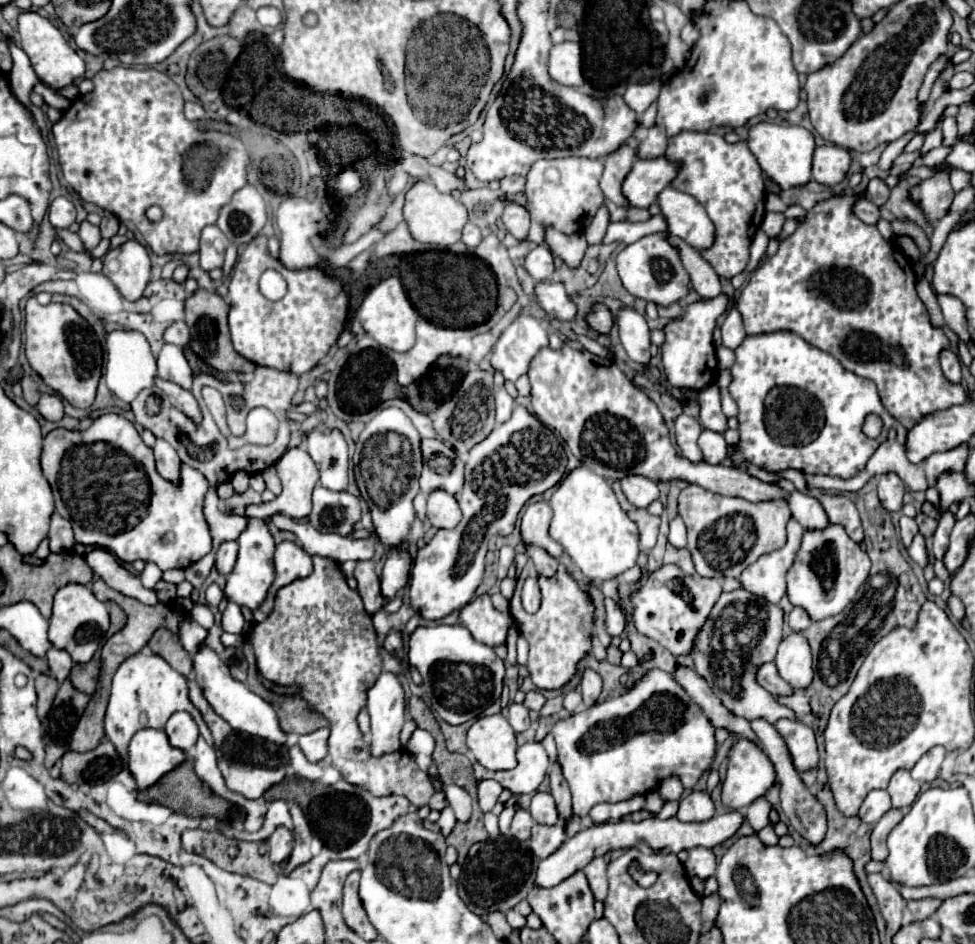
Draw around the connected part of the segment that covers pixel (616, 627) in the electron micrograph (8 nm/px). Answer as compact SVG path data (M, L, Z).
M606 597L606 627L608 627L608 633L612 637L616 637L624 631L624 625L626 625L626 619L624 619L620 605L614 599Z

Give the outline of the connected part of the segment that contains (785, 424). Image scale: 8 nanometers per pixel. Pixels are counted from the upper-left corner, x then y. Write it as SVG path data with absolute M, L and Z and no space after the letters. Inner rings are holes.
M774 331L760 333L756 337L746 337L740 347L736 347L736 363L732 365L732 381L728 391L732 399L738 403L738 433L740 439L736 445L728 447L728 457L738 469L744 469L746 463L752 463L764 471L784 471L798 469L810 475L832 475L840 479L856 477L870 455L878 449L880 443L888 439L890 429L898 431L898 443L906 443L906 429L896 421L882 405L876 385L864 377L856 377L856 373L848 373L832 357L814 345L808 345L800 335L792 331ZM876 413L884 421L884 429L880 437L870 439L862 433L864 417Z

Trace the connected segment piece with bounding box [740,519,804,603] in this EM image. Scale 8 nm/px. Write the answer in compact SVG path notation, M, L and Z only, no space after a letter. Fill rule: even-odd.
M790 519L788 543L782 549L762 555L756 563L752 563L740 575L742 587L758 597L764 597L768 603L778 603L786 593L786 573L796 559L796 549L800 549L802 535L804 527L796 519Z

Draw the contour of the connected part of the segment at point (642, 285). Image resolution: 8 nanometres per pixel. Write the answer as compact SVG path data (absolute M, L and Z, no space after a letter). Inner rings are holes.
M652 233L638 239L632 245L626 245L618 257L618 275L626 287L626 291L634 297L654 301L660 307L670 307L672 303L682 301L690 291L690 277L680 261L680 251L668 245L666 233Z

